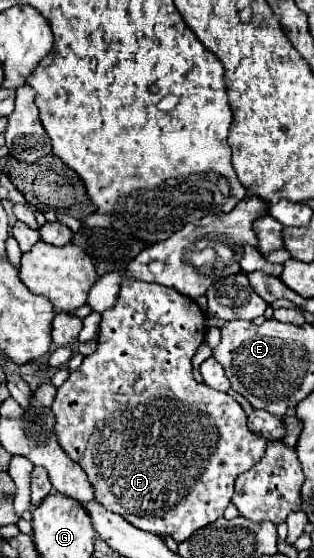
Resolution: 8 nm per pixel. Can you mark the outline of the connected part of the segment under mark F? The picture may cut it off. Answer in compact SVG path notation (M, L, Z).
M125 276L117 304L103 312L97 352L87 356L57 388L51 406L57 418L57 442L87 472L99 504L141 530L157 536L169 534L177 542L223 516L235 492L235 478L253 468L269 444L267 438L249 430L247 414L231 394L217 392L193 378L191 360L205 342L205 334L205 312L189 296Z

